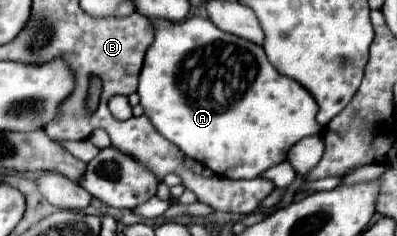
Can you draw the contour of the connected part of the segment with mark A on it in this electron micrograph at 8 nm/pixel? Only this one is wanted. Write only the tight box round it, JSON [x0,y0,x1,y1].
[137,16,321,180]

